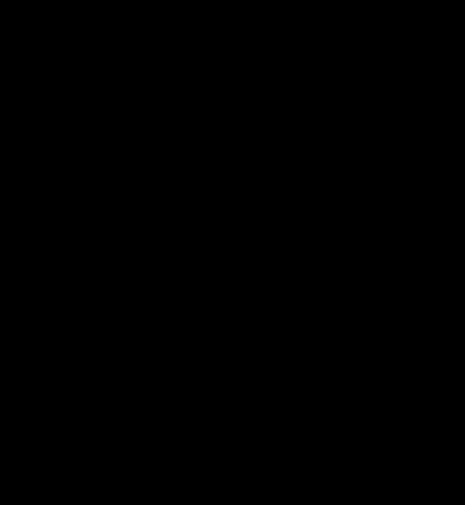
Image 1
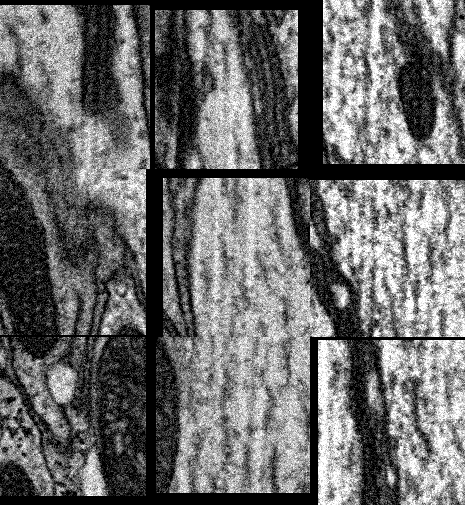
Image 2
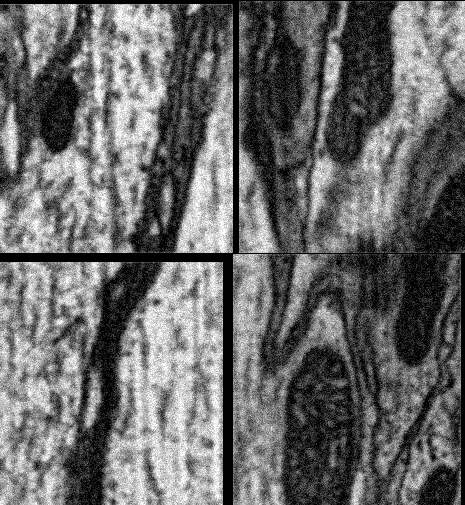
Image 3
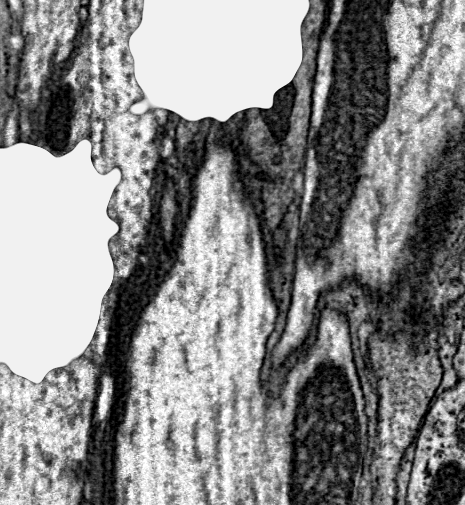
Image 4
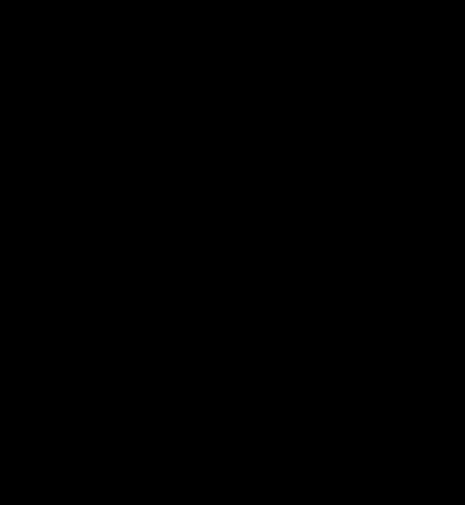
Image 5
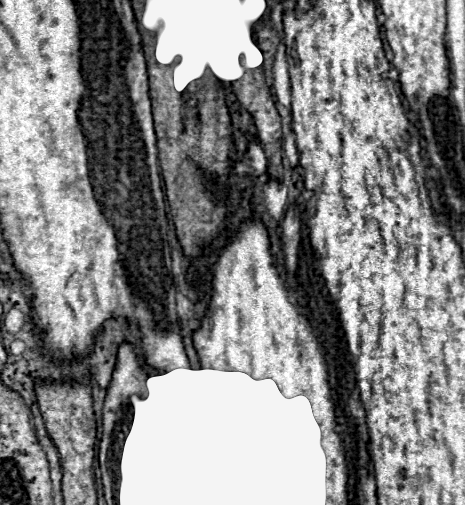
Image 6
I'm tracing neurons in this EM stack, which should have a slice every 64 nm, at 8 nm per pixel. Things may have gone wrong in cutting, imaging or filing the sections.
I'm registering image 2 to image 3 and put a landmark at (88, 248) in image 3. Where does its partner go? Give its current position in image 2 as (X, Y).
(376, 256)

